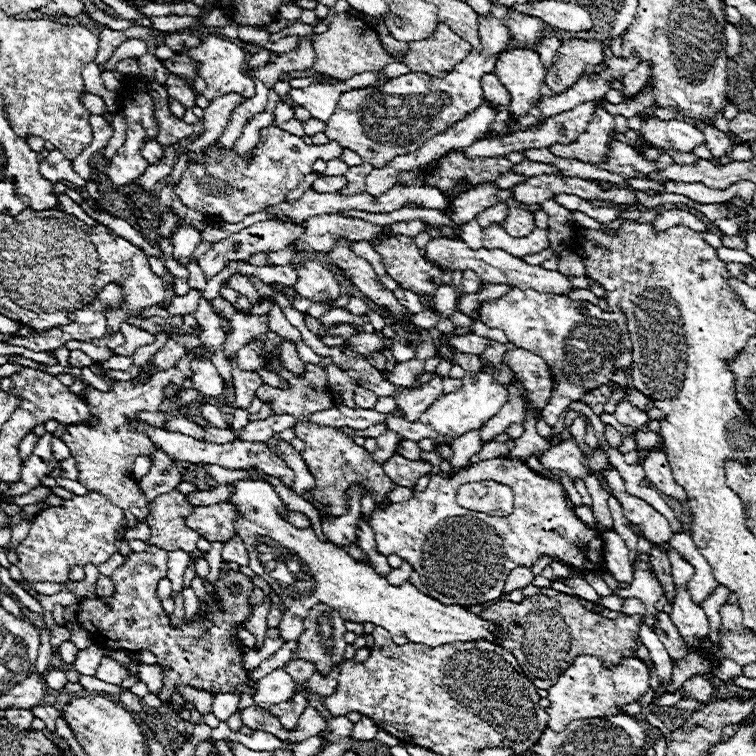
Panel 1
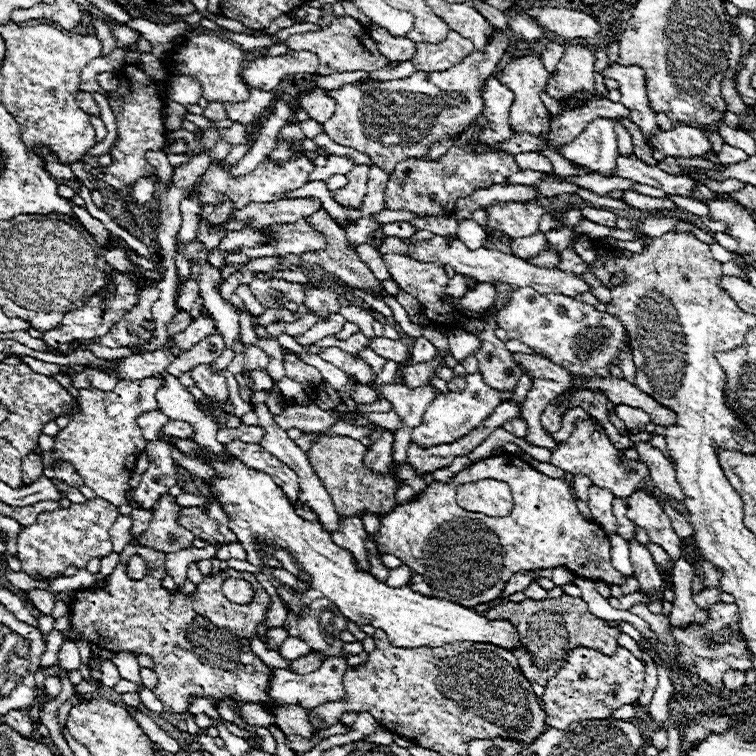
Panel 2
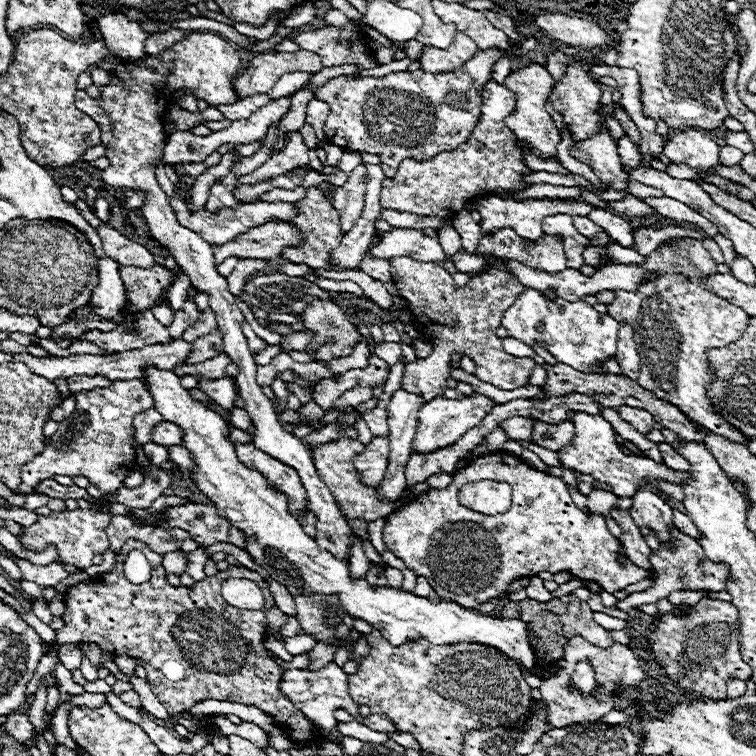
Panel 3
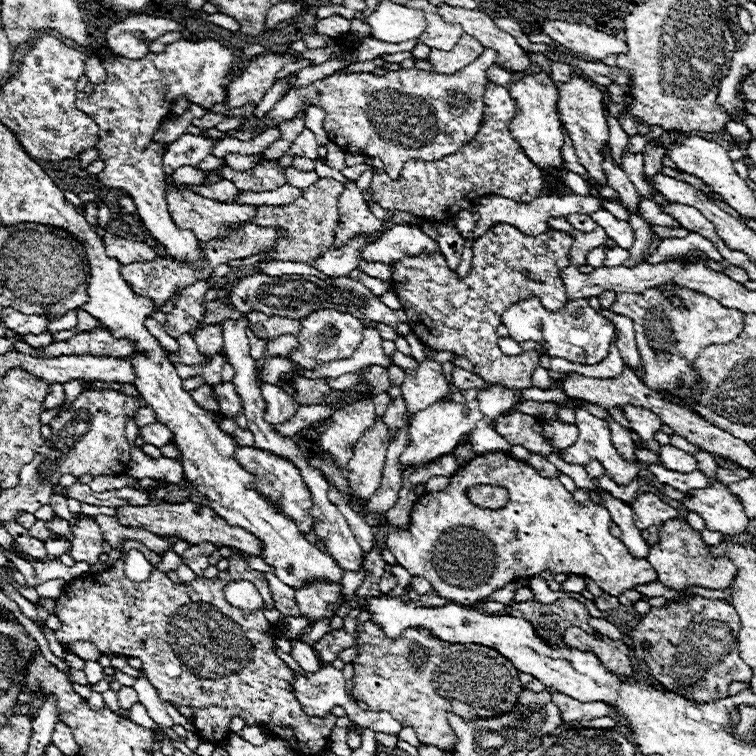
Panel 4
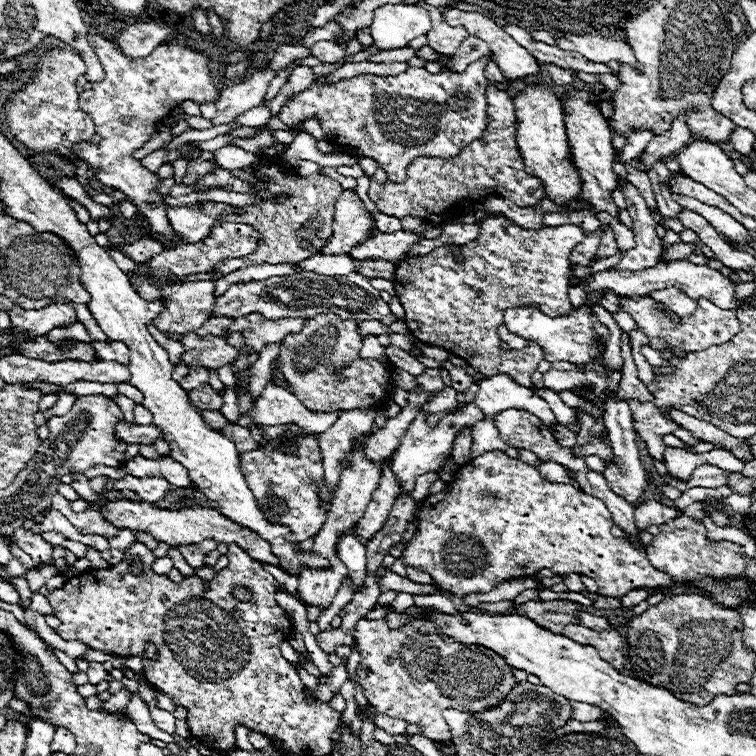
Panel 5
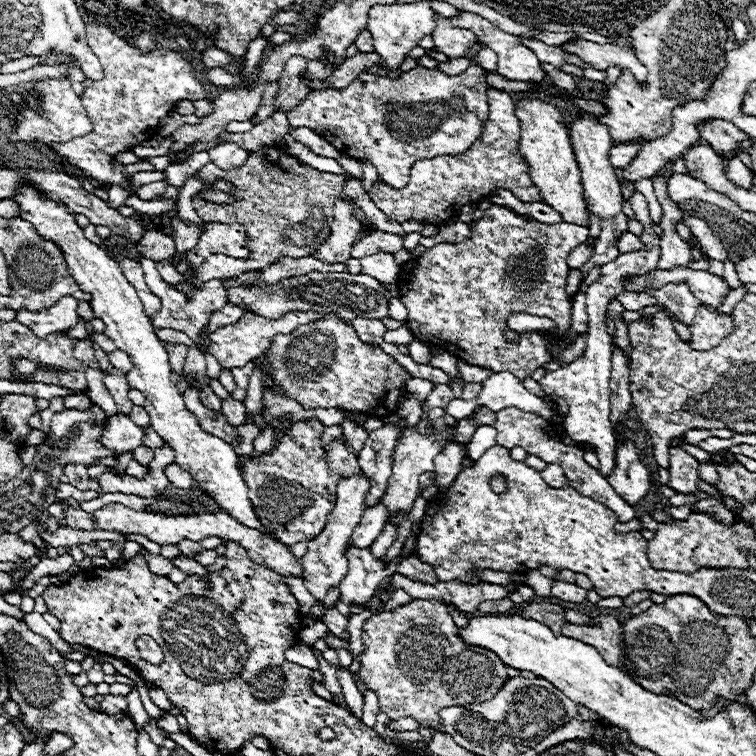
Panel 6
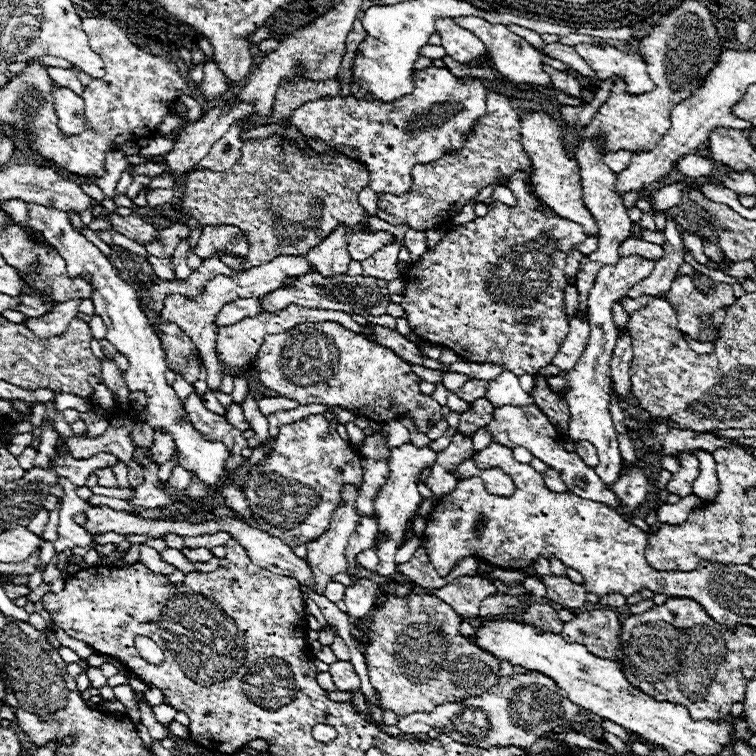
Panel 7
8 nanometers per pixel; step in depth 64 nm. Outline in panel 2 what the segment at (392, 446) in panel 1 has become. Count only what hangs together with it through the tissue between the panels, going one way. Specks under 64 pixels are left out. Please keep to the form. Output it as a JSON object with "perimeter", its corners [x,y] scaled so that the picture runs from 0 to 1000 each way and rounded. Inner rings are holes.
{"perimeter":[[[511,569],[487,593],[487,598],[484,598],[484,616],[489,616],[489,622],[495,622],[495,624],[513,624],[513,619],[519,614],[519,585],[521,585],[521,577],[519,577],[516,569]]]}

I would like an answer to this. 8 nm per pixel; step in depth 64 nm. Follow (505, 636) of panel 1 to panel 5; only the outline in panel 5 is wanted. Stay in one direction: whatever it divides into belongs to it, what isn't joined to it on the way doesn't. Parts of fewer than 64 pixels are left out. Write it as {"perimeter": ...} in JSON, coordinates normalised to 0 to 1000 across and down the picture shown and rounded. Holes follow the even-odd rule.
{"perimeter":[[[730,794],[730,796],[693,796],[680,802],[683,812],[690,812],[706,820],[712,828],[728,833],[730,839],[743,839],[749,825],[767,825],[765,802],[751,794]]]}

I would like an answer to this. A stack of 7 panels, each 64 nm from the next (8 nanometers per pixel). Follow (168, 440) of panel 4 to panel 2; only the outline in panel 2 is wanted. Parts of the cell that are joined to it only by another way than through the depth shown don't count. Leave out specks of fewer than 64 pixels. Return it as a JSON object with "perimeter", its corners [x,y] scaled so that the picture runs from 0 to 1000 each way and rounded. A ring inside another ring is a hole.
{"perimeter":[[[222,556],[217,561],[217,566],[212,569],[212,577],[230,577],[230,579],[251,579],[257,574],[257,566],[249,558],[238,558],[238,556]]]}

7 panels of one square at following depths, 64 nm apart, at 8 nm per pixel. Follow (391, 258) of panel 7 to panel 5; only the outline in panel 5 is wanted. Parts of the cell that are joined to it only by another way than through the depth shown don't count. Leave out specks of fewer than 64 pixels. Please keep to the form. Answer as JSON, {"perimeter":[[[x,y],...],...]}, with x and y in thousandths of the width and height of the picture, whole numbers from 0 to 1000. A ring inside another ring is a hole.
{"perimeter":[[[479,344],[474,360],[484,368],[513,368],[513,370],[519,370],[521,354],[524,354],[524,349],[516,349],[516,347],[484,347],[484,344]]]}

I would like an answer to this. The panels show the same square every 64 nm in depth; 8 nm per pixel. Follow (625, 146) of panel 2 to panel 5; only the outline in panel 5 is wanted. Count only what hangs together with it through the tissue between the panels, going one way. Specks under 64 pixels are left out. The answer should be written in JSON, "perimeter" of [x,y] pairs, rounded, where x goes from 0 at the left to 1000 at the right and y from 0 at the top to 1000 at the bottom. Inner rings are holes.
{"perimeter":[[[847,209],[828,214],[831,241],[836,241],[836,243],[844,249],[844,254],[849,257],[849,262],[854,265],[854,270],[857,270],[860,275],[865,275],[865,278],[868,278],[868,265],[865,265],[865,257],[862,257],[862,249],[860,249],[857,233],[854,233],[854,228],[852,228],[852,225],[844,225],[844,214],[847,214]]]}

